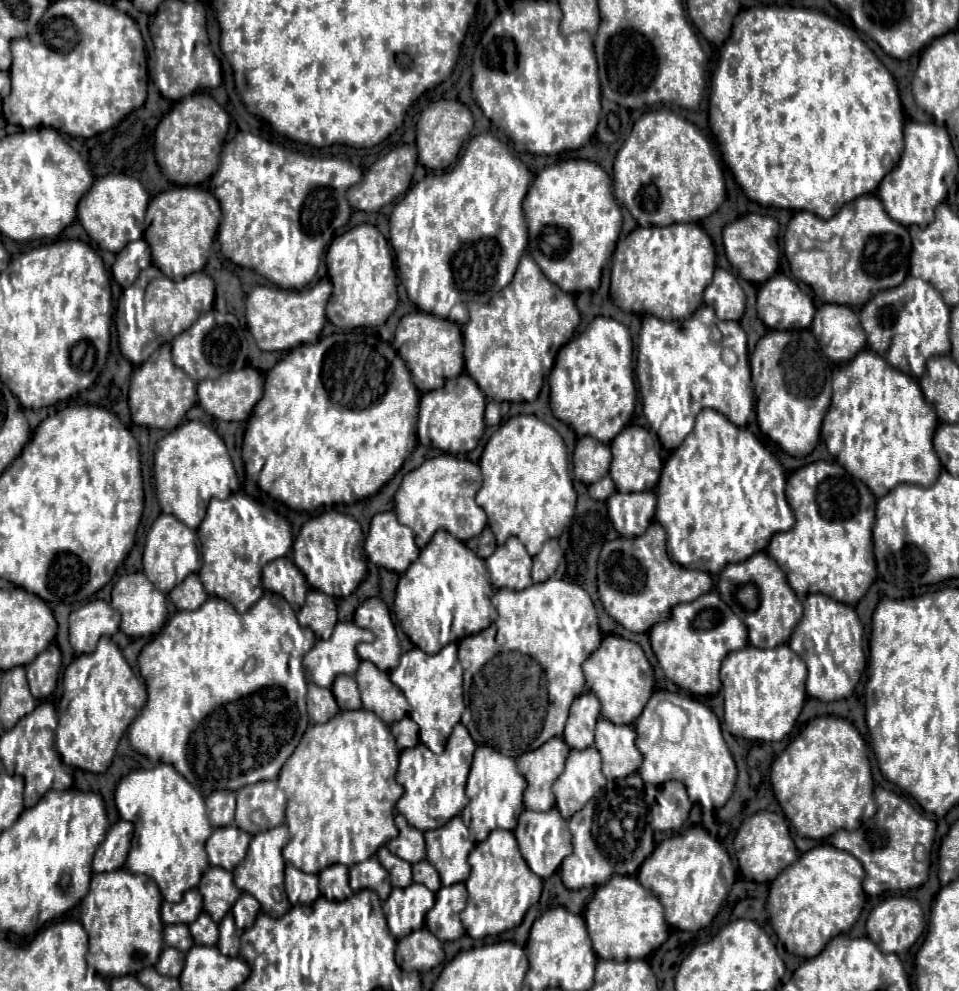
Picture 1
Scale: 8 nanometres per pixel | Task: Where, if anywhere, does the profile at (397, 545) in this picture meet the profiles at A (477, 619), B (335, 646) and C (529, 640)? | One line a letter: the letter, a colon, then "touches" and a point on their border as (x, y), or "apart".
A: touches (412, 564)
B: apart
C: apart

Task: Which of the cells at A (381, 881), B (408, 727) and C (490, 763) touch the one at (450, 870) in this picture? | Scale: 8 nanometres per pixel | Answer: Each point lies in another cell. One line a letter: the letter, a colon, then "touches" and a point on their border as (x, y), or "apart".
A: apart
B: apart
C: touches (467, 830)

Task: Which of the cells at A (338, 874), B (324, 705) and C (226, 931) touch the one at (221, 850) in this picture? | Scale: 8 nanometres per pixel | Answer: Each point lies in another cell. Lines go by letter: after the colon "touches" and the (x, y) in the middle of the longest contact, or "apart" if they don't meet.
A: apart
B: apart
C: apart

